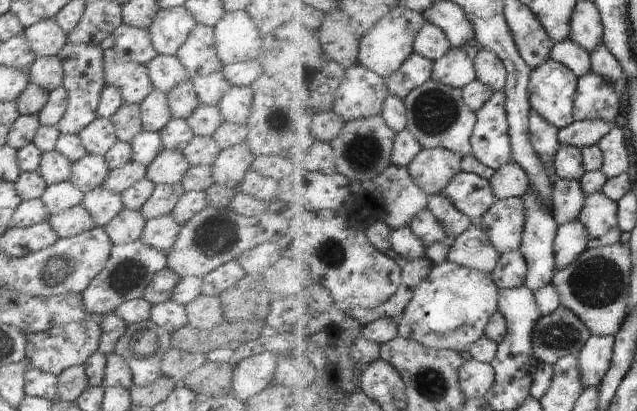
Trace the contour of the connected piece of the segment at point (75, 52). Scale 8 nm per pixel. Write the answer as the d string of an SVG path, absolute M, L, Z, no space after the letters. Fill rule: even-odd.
M67 41L58 53L57 56L63 67L63 87L68 93L68 109L55 125L61 134L78 136L81 129L86 129L97 118L97 107L102 90L106 85L102 64L103 55L101 46L84 45L84 43L78 45L78 43L70 43L70 41Z

